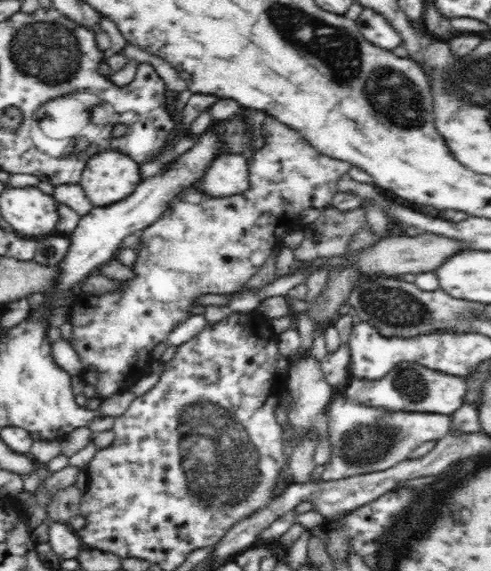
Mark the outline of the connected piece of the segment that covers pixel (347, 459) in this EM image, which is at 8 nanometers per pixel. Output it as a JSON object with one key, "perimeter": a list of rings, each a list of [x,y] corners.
{"perimeter":[[[345,394],[331,402],[326,416],[331,454],[319,469],[315,481],[341,480],[391,468],[408,459],[410,452],[423,442],[441,440],[449,432],[451,424],[449,415],[381,411],[358,404]]]}

